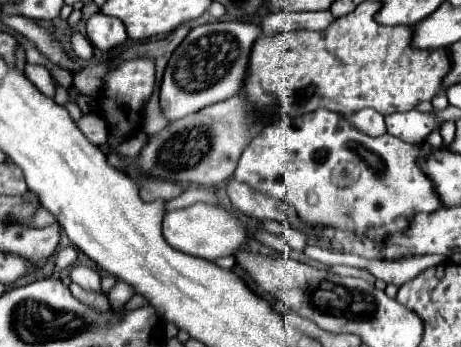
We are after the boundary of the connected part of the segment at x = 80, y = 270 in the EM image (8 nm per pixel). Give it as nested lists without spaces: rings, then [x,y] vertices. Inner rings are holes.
[[[75,265],[75,267],[71,269],[69,277],[71,277],[73,283],[81,285],[83,289],[101,291],[101,275],[99,275],[95,269],[87,267],[87,265]]]

